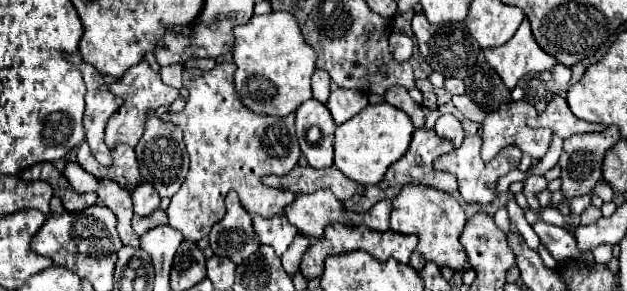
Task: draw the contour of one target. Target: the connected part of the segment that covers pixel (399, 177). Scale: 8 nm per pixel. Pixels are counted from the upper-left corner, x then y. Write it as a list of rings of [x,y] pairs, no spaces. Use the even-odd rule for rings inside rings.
[[[417,128],[413,132],[413,140],[409,144],[409,150],[405,152],[405,156],[401,160],[397,160],[389,170],[387,170],[387,176],[383,178],[383,184],[379,184],[379,188],[383,190],[381,198],[393,198],[401,188],[403,184],[423,184],[423,186],[431,186],[435,190],[443,190],[447,194],[457,194],[458,181],[455,175],[449,172],[435,172],[433,168],[433,160],[439,156],[439,154],[445,154],[453,150],[451,144],[447,144],[447,140],[439,138],[437,132],[433,128]]]

